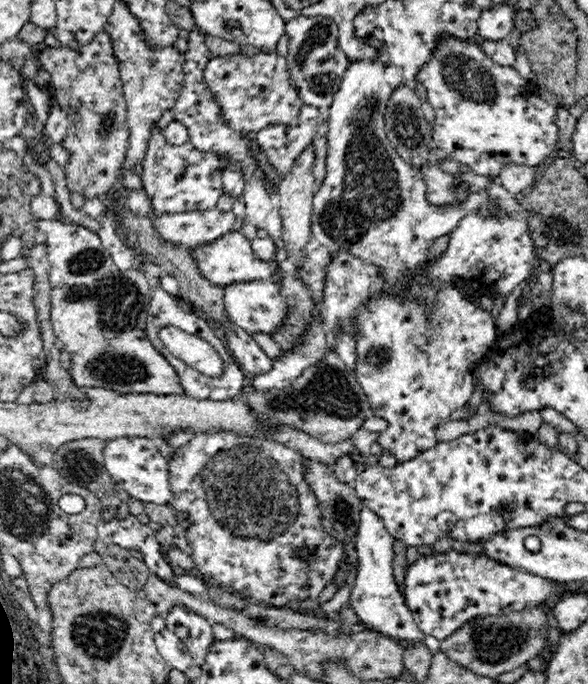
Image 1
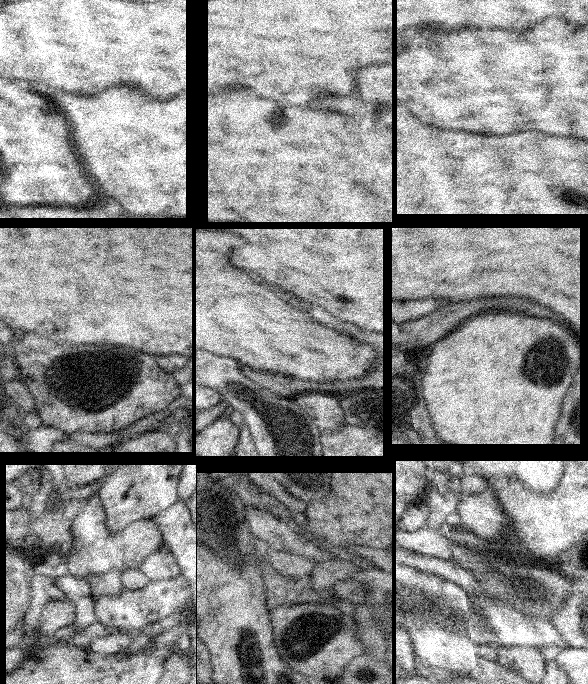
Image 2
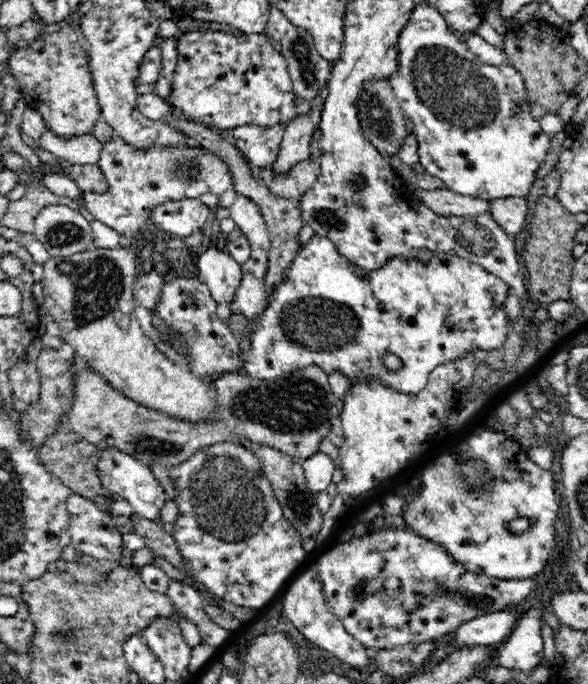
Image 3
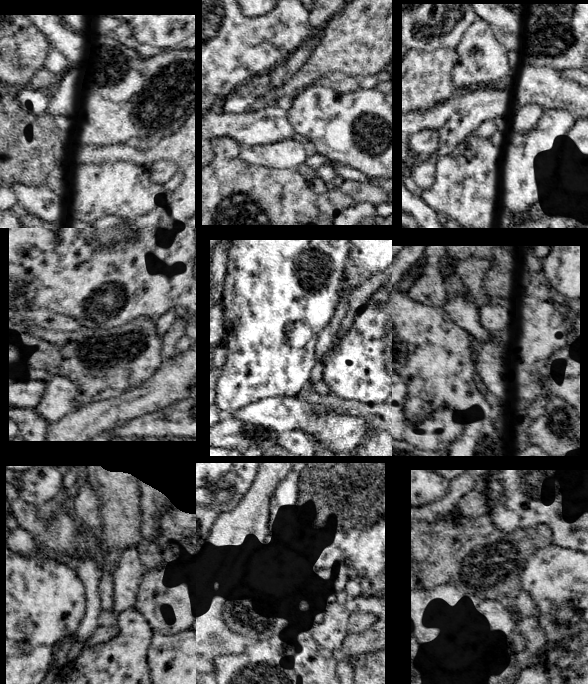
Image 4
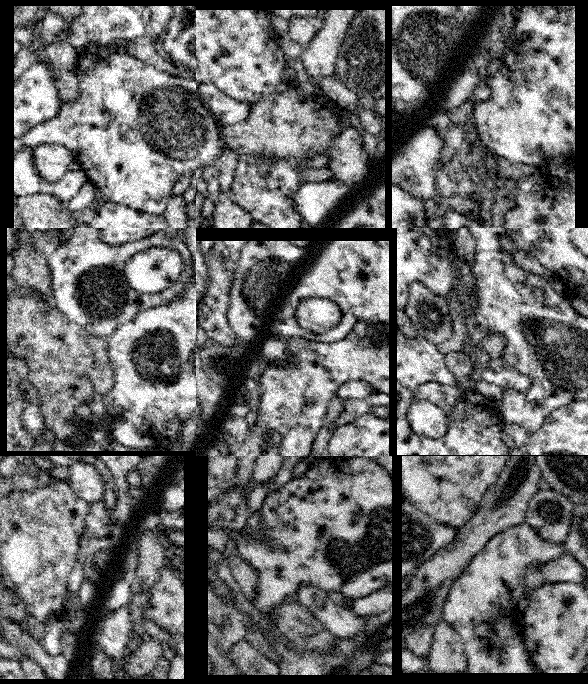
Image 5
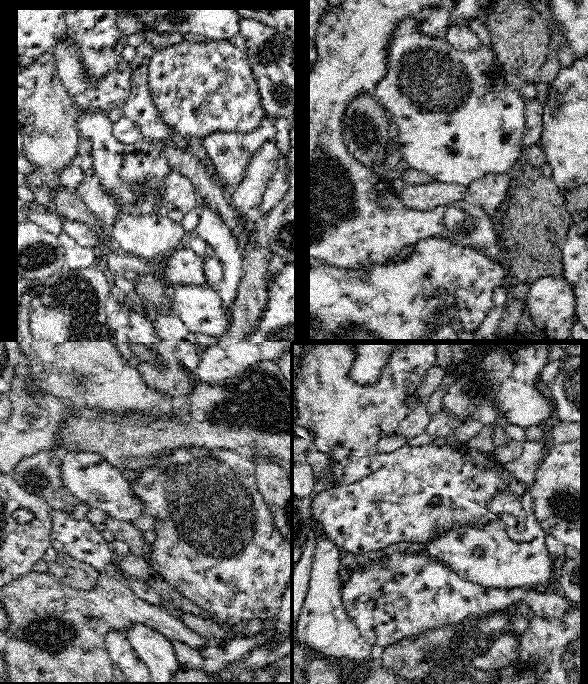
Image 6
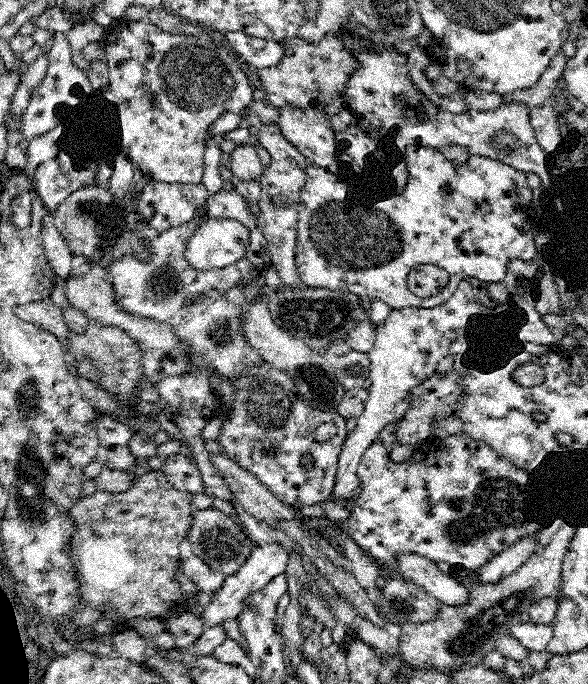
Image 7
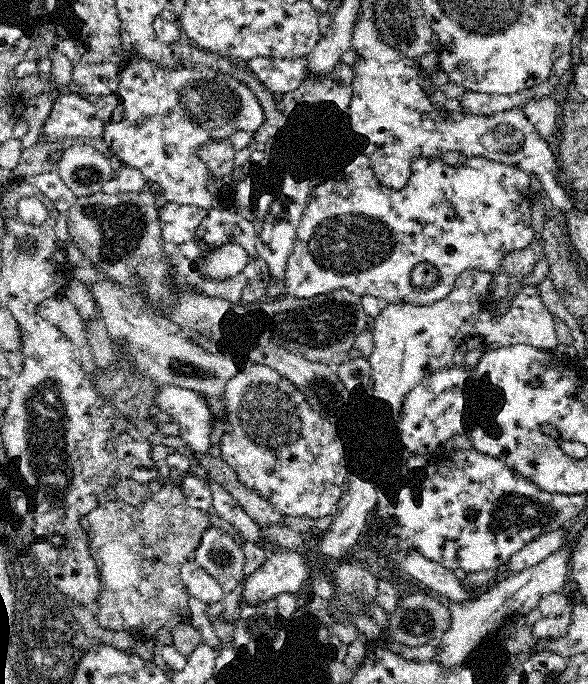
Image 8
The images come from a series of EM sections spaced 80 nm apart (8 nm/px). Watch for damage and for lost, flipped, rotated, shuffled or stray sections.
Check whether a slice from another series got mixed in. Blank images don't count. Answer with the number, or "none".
2

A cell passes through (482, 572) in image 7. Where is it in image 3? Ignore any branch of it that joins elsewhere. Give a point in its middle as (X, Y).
(489, 630)

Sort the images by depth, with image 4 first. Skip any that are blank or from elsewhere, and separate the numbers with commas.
4, 1, 6, 3, 8, 7, 5

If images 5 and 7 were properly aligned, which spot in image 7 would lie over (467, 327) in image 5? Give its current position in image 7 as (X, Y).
(557, 289)

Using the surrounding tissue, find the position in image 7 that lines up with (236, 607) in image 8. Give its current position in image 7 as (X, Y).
(236, 590)

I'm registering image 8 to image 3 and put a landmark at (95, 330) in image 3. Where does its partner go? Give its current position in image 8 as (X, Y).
(124, 265)

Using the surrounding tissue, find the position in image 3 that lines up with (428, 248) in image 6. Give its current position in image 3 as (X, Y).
(444, 259)

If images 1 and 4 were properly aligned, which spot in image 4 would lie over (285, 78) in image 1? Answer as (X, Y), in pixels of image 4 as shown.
(428, 50)

